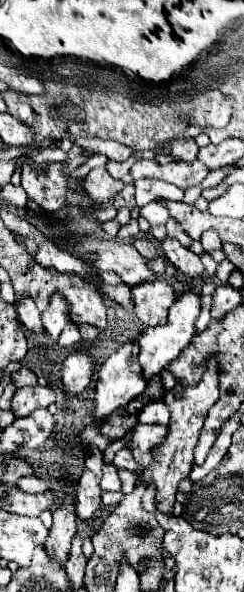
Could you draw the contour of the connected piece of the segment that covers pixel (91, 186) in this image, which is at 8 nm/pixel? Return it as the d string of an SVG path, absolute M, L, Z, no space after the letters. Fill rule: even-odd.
M93 168L81 182L81 188L91 197L91 200L103 204L109 202L123 188L123 182L115 180L105 168Z

